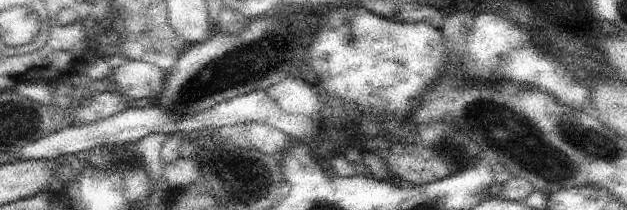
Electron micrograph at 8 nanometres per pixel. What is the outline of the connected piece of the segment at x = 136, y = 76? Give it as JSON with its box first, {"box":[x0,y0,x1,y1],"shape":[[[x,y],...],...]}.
{"box":[109,61,167,103],"shape":[[[127,61],[121,67],[113,69],[113,73],[109,75],[109,81],[117,85],[117,93],[119,95],[129,97],[129,99],[145,97],[151,103],[155,103],[155,99],[161,95],[163,87],[165,87],[165,79],[167,79],[167,73],[163,69],[159,69],[153,63],[143,63],[143,61]]]}

